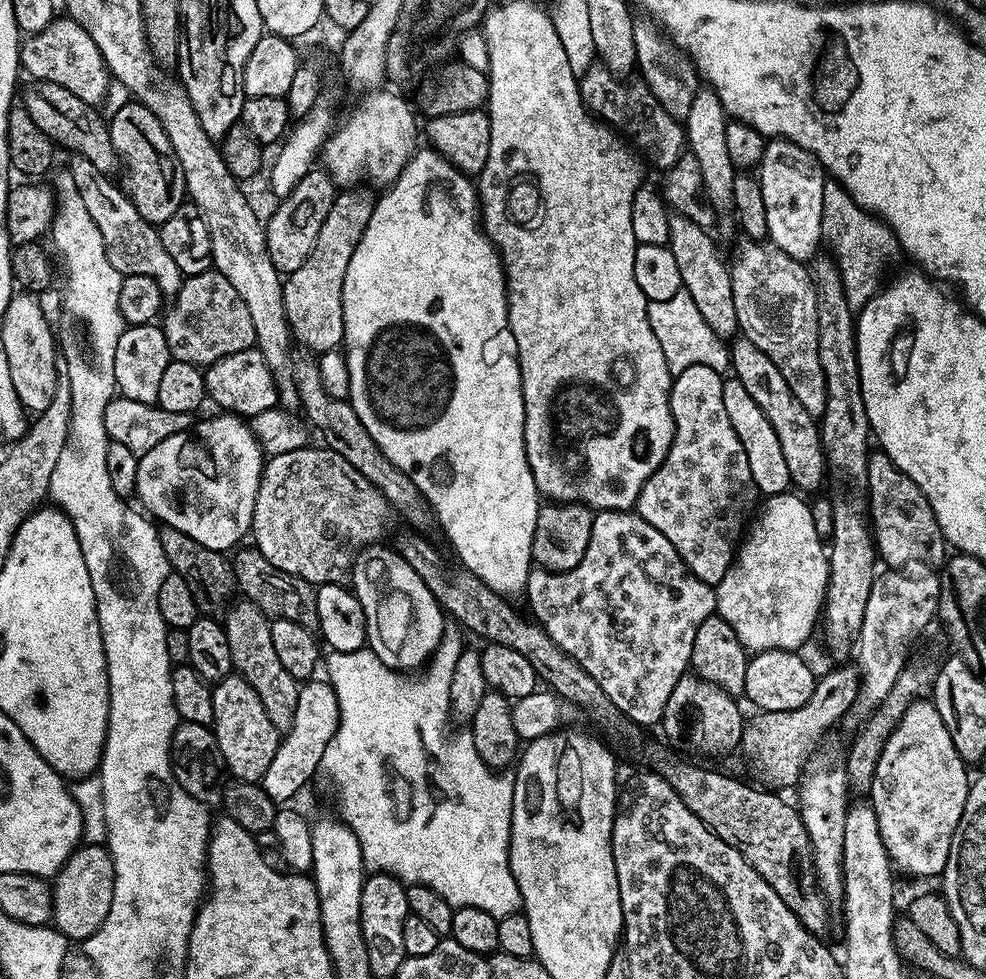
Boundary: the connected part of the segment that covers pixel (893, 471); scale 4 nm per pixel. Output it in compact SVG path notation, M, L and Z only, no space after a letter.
M882 450L869 455L866 478L866 512L870 517L871 535L879 559L885 560L889 569L904 570L916 566L919 560L928 560L931 556L943 557L945 545L940 527L926 494L922 494L919 486L905 472L898 470L898 466L894 466L892 459Z

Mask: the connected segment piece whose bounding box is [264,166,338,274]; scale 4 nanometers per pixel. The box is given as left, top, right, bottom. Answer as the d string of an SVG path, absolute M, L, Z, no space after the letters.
M313 167L290 190L288 196L279 201L280 204L272 212L272 217L266 220L264 233L266 234L266 246L270 250L270 262L282 274L298 270L306 258L310 258L310 250L314 250L314 241L318 239L318 230L322 230L322 221L326 214L330 214L330 206L334 206L338 185L332 181L332 177L324 171L323 167Z

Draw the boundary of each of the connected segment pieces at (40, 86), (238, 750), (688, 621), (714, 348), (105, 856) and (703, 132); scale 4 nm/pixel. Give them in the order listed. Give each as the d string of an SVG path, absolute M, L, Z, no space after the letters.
M35 81L30 86L24 100L22 96L22 106L30 114L30 118L37 123L38 128L50 137L55 145L59 147L62 145L68 149L66 151L93 162L99 173L107 176L114 175L120 163L110 140L108 123L105 117L102 118L98 114L99 109L82 101L82 98L78 98L76 94L57 83Z
M235 674L222 678L212 690L214 698L214 718L211 727L218 742L218 750L224 759L224 767L237 780L258 782L270 770L274 754L278 750L282 734L270 722L270 717L262 707L254 686Z
M635 510L597 511L592 517L590 546L586 546L582 562L569 572L547 572L545 568L533 567L528 573L526 592L532 595L528 604L535 623L602 686L606 698L618 706L622 715L641 726L659 725L663 721L670 693L686 674L685 666L690 665L694 634L716 612L715 587L689 572L678 550L670 546L670 538L654 530Z
M681 290L674 294L674 298L666 298L666 302L649 303L648 317L673 373L686 370L690 366L710 366L710 370L721 374L729 371L729 345L716 336L710 326L706 326L706 318L702 318L698 306L694 306L694 298L690 298L688 292Z
M87 844L77 847L64 867L56 873L52 884L52 918L56 931L69 942L83 942L106 922L110 902L114 902L114 866L116 860L104 844Z
M700 86L694 94L689 116L682 121L686 137L687 151L692 152L698 160L698 170L703 184L703 195L716 210L732 208L731 183L737 169L730 162L730 154L726 150L726 126L729 121L718 94L713 88Z

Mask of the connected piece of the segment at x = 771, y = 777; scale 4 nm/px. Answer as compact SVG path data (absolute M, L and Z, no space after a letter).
M836 666L833 672L821 675L816 681L814 694L810 694L808 701L800 708L785 712L760 710L753 720L751 717L745 723L740 748L752 763L753 770L765 780L765 785L776 790L784 790L780 788L788 788L791 784L792 787L799 785L808 752L815 750L820 739L842 716L847 717L851 713L852 704L860 693L860 673L855 667L844 667L848 666Z

